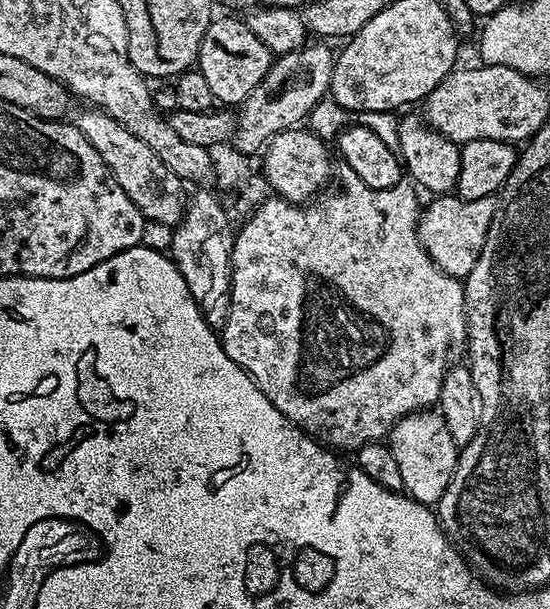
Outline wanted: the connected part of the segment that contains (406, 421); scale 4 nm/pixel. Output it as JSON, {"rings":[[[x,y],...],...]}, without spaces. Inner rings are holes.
{"rings":[[[437,411],[408,413],[388,435],[387,444],[394,453],[403,479],[403,490],[420,505],[436,506],[449,485],[454,484],[459,446],[451,439],[447,423]]]}

